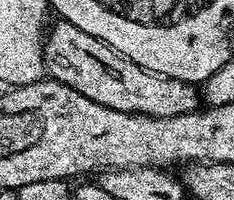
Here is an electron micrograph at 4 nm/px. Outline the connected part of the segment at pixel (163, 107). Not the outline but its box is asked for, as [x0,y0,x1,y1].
[44,19,199,117]

